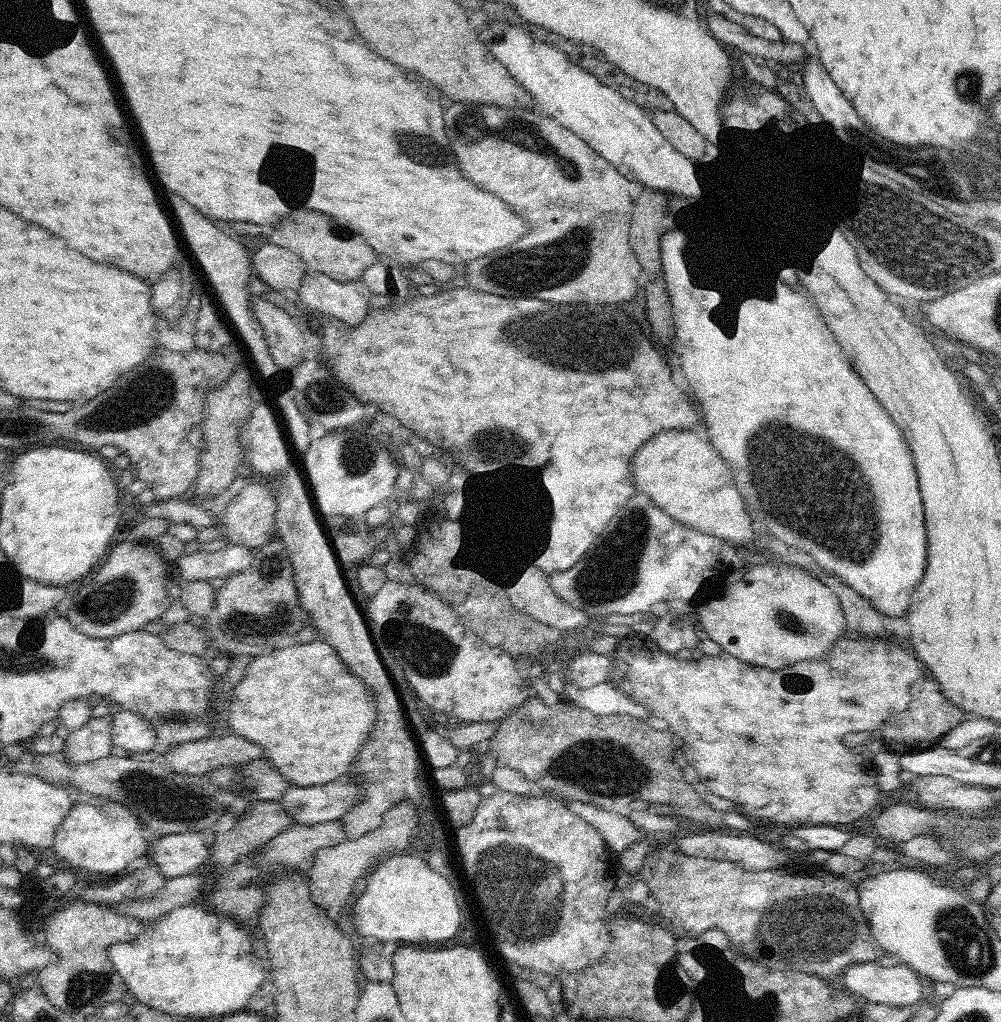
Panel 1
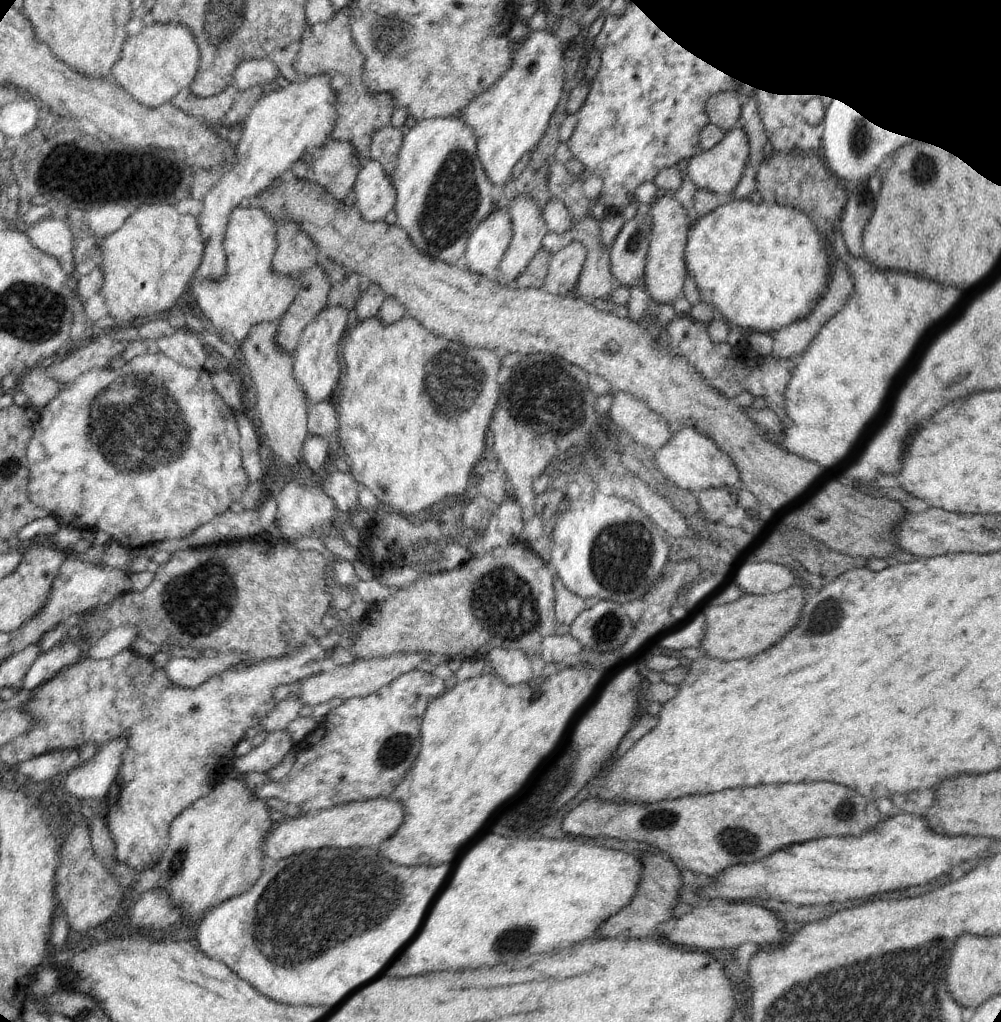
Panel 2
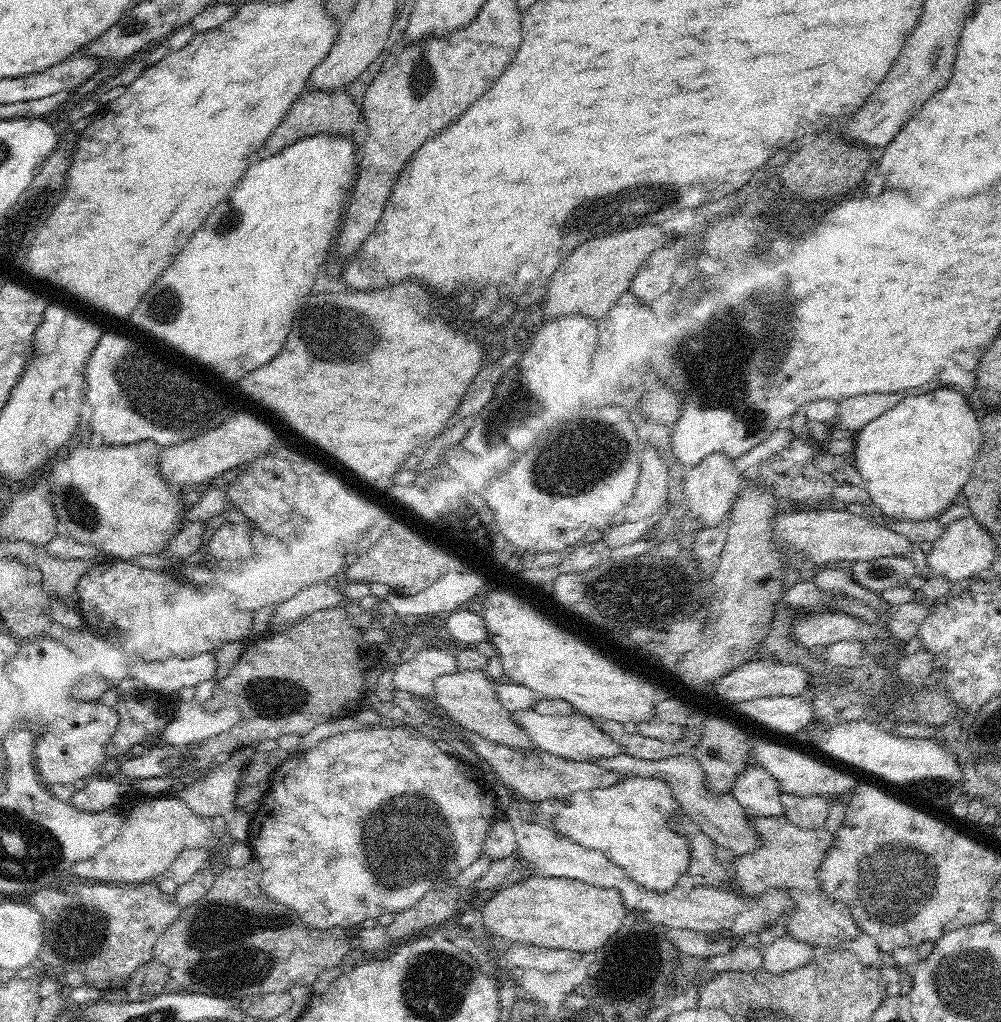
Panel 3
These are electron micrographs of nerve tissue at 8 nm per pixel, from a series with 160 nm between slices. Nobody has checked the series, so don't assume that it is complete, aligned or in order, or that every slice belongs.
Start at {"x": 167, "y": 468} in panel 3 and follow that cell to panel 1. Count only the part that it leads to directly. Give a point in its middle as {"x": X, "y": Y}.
{"x": 686, "y": 477}

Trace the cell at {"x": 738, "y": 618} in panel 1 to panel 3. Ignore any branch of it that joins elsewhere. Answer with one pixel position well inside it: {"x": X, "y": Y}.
{"x": 116, "y": 496}

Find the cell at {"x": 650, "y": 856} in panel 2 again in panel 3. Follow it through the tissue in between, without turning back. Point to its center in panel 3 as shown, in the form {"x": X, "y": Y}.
{"x": 310, "y": 113}

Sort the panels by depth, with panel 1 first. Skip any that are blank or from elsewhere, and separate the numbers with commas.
1, 2, 3

